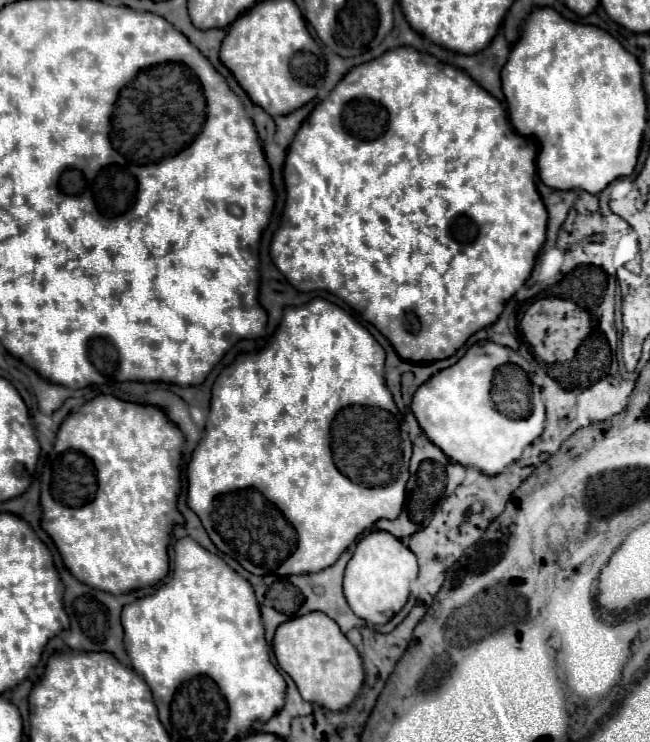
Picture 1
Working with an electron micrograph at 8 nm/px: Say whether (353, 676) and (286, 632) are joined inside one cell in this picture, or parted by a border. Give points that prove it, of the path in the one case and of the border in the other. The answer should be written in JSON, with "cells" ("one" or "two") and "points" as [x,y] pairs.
{"cells":"one","points":[[320,674],[295,636]]}

